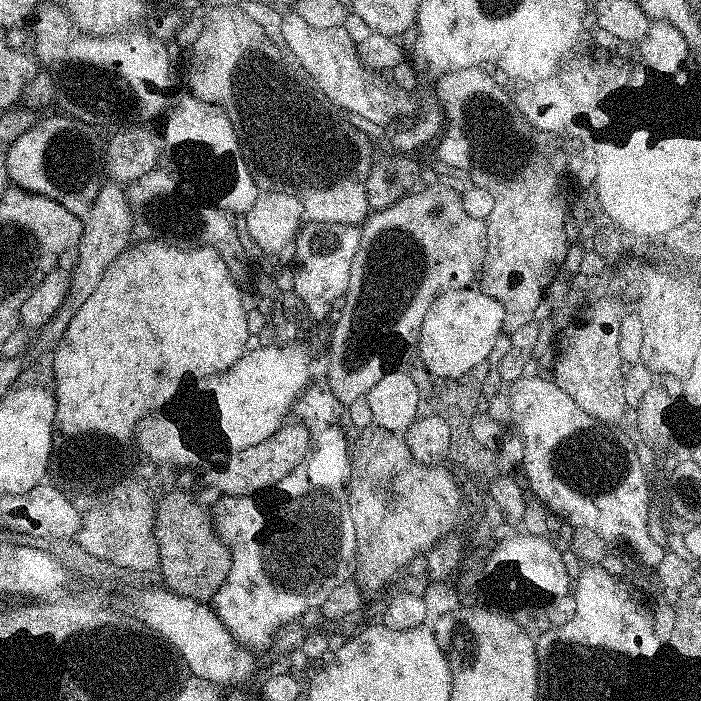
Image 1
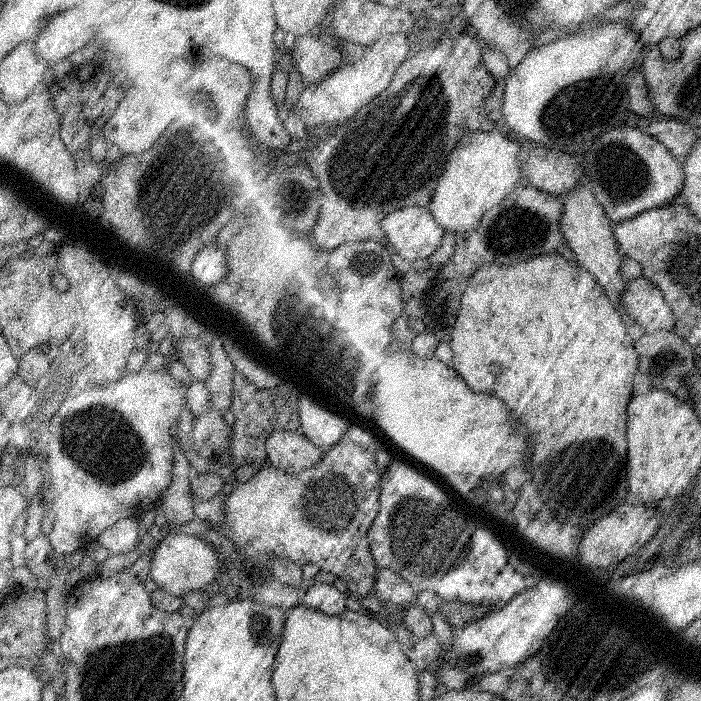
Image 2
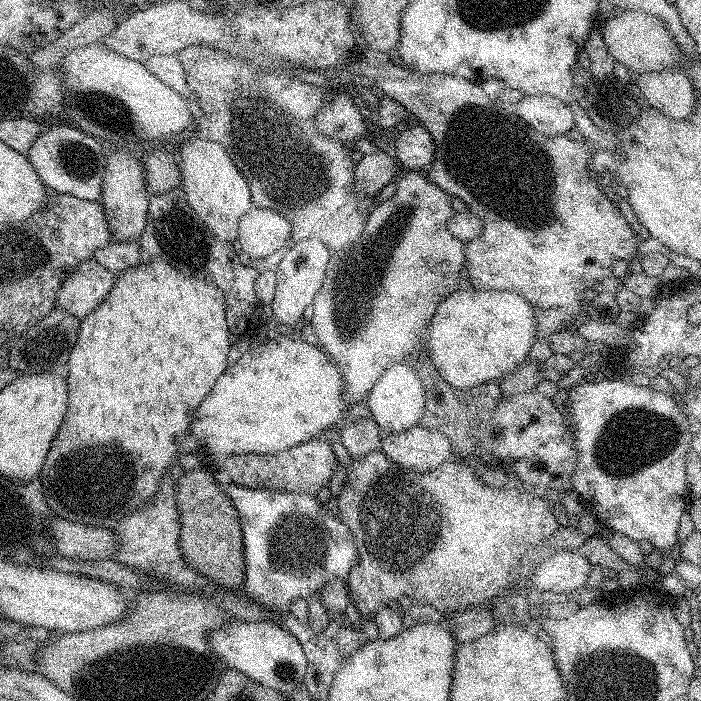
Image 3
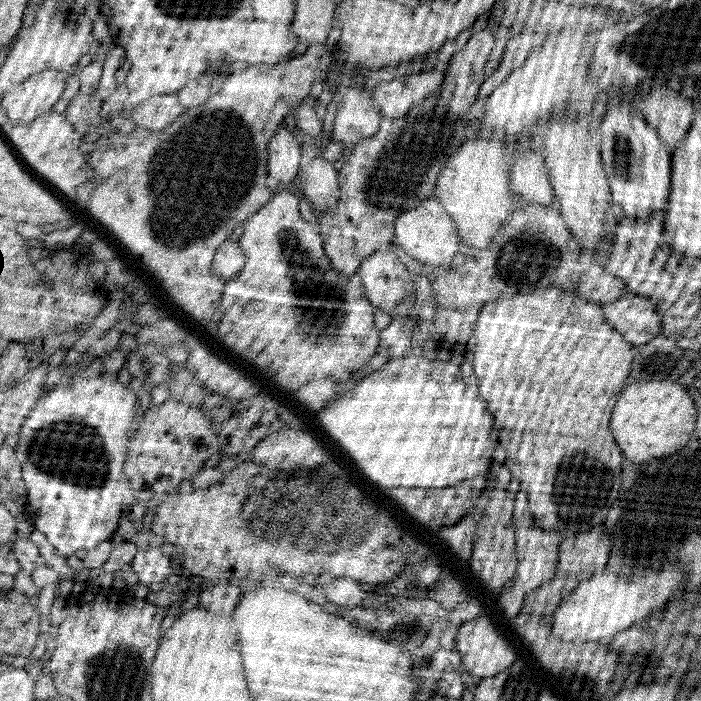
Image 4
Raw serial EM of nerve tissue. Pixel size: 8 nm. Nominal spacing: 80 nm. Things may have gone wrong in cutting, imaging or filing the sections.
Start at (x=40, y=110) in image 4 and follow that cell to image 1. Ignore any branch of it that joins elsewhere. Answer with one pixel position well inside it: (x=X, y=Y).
(x=661, y=48)

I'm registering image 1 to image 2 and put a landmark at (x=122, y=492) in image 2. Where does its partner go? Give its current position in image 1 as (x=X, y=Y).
(x=583, y=506)

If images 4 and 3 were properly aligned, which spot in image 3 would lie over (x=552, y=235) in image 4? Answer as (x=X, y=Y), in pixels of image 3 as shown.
(x=162, y=220)

